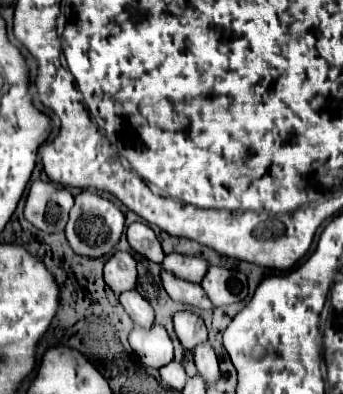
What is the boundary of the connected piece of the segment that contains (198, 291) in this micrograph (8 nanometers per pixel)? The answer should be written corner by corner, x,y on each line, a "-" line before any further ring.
161,271
161,279
163,279
163,287
169,293
169,297
173,301
181,301
187,303
191,307
201,307
201,309
211,309
211,301
209,297
203,293
201,285
193,285
189,281
181,281
177,277
173,277
167,271

